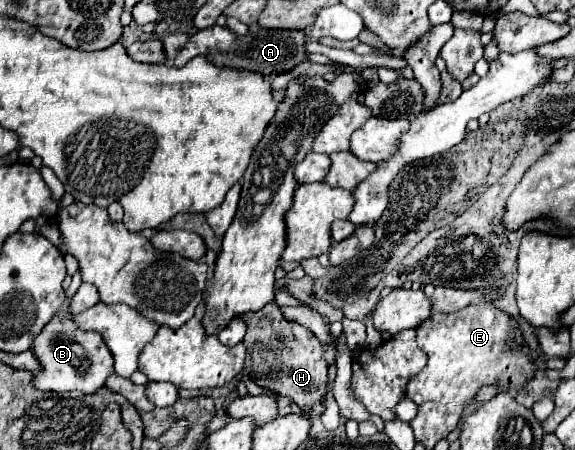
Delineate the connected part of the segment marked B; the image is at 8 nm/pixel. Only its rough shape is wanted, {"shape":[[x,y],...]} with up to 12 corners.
{"shape":[[66,302],[32,344],[38,390],[96,392],[114,358],[96,332],[68,322]]}

